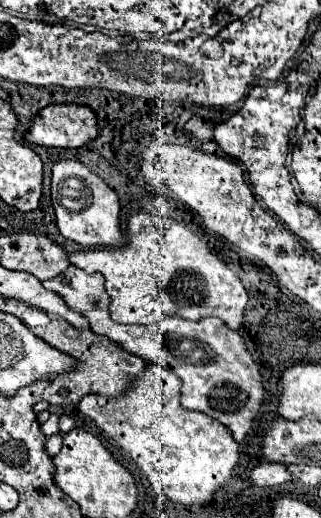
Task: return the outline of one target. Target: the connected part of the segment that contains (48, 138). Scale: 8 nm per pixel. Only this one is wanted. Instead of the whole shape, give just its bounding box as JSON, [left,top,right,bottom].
[24,105,98,149]

